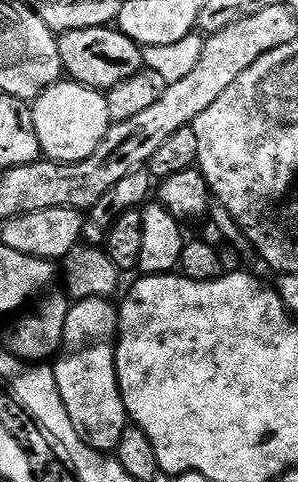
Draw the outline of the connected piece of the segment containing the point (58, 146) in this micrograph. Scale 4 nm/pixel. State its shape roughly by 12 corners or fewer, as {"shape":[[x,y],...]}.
{"shape":[[60,81],[31,103],[52,163],[93,157],[112,125],[104,92]]}

